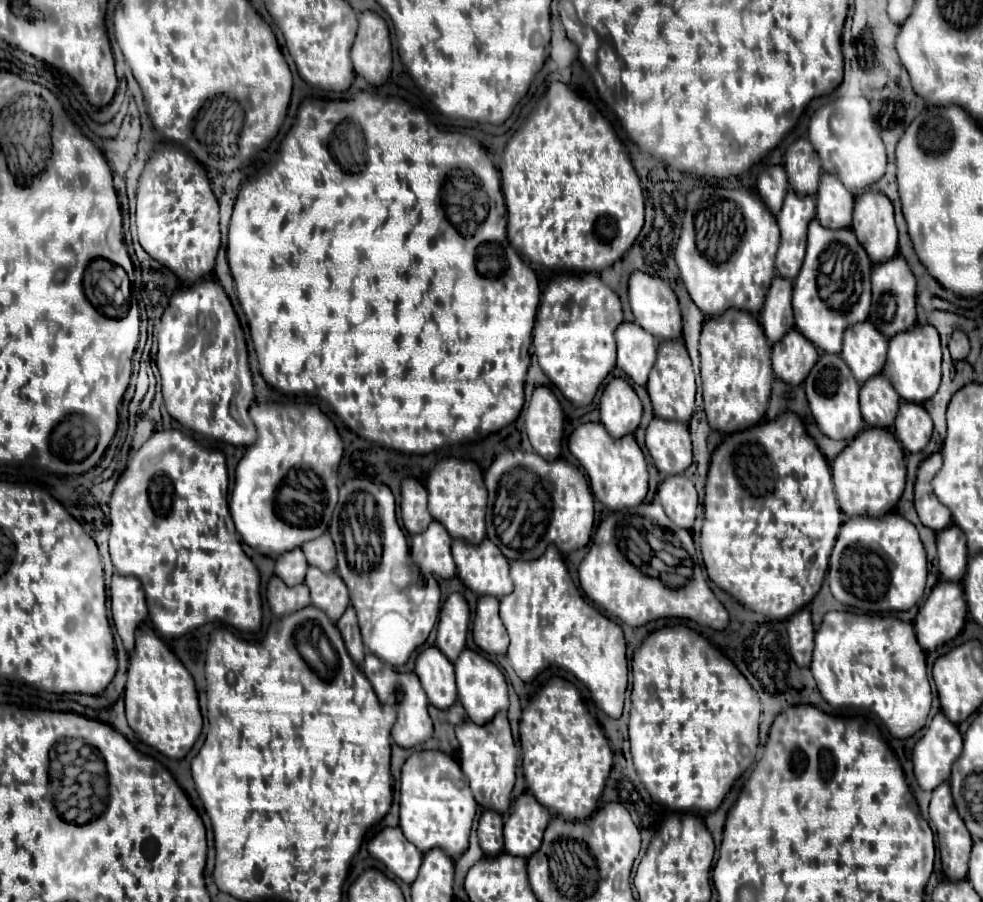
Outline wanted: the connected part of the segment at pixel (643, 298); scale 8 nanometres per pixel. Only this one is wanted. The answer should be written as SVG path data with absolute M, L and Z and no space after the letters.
M634 272L628 284L628 298L630 298L630 308L636 318L636 324L642 326L646 332L650 332L654 338L678 340L682 336L682 318L680 318L678 298L672 292L668 282L664 282L662 278L648 276L644 272Z

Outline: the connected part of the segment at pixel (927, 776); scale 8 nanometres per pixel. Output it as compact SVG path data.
M938 712L912 750L914 776L920 788L934 790L938 784L948 782L952 764L960 754L962 734L942 712Z

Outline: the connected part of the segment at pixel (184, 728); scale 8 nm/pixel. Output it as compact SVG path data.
M148 624L136 630L136 648L130 656L124 702L128 724L134 734L168 758L182 760L202 732L202 714L194 680Z

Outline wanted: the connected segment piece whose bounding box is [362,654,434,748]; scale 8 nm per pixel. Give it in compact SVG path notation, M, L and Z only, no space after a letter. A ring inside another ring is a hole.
M366 654L366 660L362 664L362 672L366 674L370 684L374 686L374 692L378 694L380 702L392 704L396 708L398 718L396 718L390 732L392 741L402 748L412 748L412 746L424 744L432 736L434 728L432 728L432 720L428 716L428 698L420 686L418 676L414 672L400 674L390 664L384 664L382 660L378 660L374 654Z

